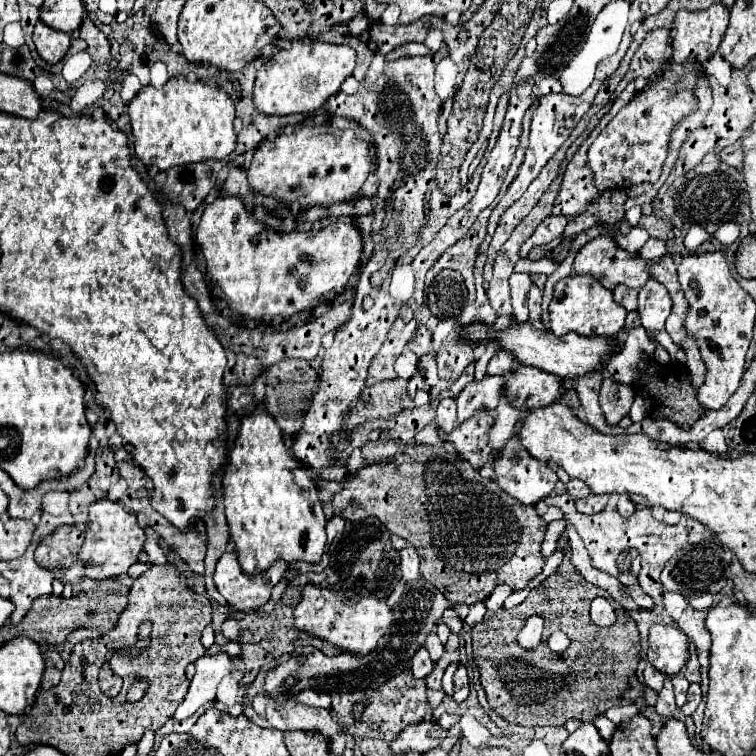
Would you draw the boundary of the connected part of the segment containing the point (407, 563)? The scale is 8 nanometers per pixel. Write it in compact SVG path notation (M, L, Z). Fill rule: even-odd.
M407 544L405 548L399 550L401 556L401 572L405 582L413 582L419 578L419 556L415 552L413 544Z

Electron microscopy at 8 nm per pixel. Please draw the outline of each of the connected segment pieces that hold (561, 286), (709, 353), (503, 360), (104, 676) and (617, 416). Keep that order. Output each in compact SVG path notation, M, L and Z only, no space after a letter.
M571 274L567 280L561 280L555 286L553 300L549 304L549 324L555 336L577 332L581 336L615 338L625 324L625 316L627 310L613 300L613 292L603 288L599 282L595 282L593 276L587 274Z
M693 252L677 262L677 276L685 298L689 300L687 332L699 342L699 352L705 362L705 380L699 388L699 402L703 406L721 408L737 390L745 372L745 352L753 340L755 326L755 302L733 278L725 252Z
M499 350L495 352L495 356L489 360L489 366L487 366L487 374L507 374L511 368L513 368L513 356L511 352L505 352L505 350Z
M106 663L100 669L98 682L101 692L107 698L115 698L123 685L122 678L115 674L110 667L106 667Z
M605 378L599 392L599 406L607 424L619 424L627 416L635 398L635 390L627 384L615 384L611 378Z

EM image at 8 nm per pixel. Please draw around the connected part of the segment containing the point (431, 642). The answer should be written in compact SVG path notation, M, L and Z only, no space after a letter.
M435 632L429 634L429 638L427 638L427 642L425 642L425 648L429 650L433 662L437 662L437 660L441 658L441 654L443 654L443 644L441 644L441 640L439 640L439 636L437 636Z

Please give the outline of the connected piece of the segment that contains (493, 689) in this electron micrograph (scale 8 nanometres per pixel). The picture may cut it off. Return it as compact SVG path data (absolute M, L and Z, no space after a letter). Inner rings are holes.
M567 550L557 574L531 590L523 604L487 612L483 622L472 627L473 658L481 672L481 684L491 708L507 722L521 726L563 726L571 718L591 722L611 706L635 704L643 694L645 686L635 674L639 664L637 624L615 600L615 624L609 628L593 624L589 604L595 596L613 600L607 590L589 584L573 568L571 552ZM529 616L541 616L545 620L542 640L533 650L525 650L517 644L517 634ZM555 630L571 638L571 646L563 654L553 654L547 644Z

